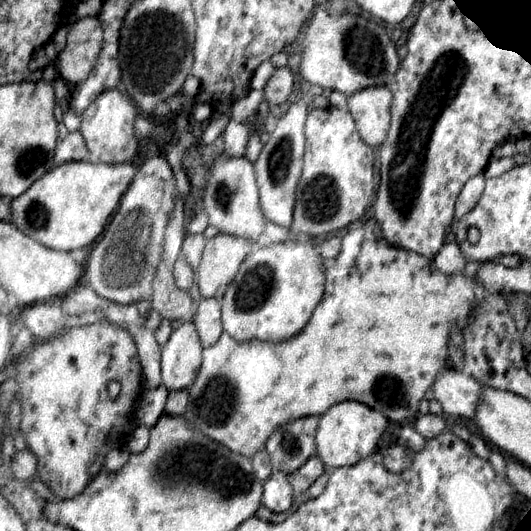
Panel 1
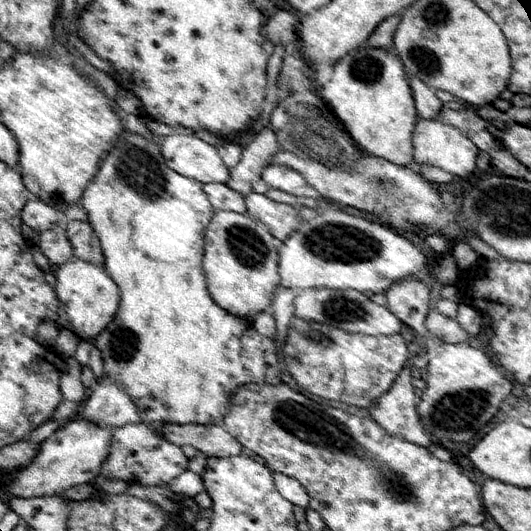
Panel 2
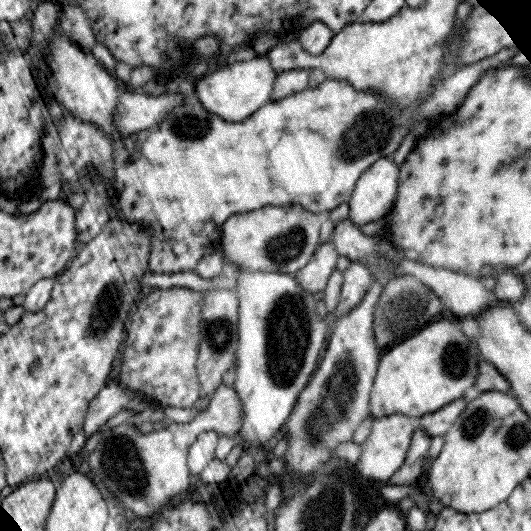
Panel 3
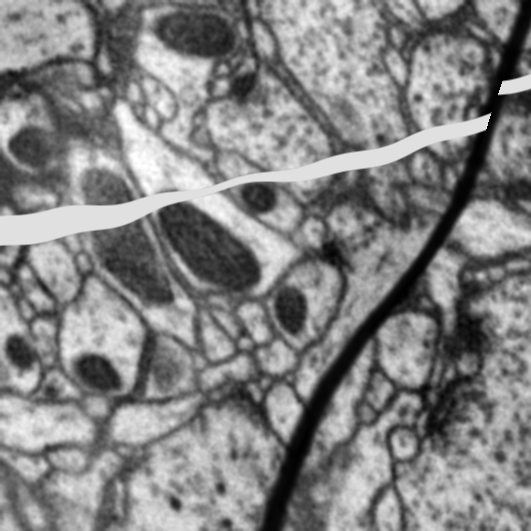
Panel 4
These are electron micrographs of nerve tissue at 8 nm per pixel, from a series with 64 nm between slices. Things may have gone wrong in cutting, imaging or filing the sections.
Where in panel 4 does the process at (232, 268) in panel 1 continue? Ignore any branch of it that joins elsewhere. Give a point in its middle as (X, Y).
(254, 320)

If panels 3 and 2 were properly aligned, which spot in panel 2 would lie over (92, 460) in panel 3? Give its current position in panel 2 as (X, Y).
(459, 439)

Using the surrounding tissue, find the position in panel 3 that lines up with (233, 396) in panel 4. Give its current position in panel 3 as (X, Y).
(389, 245)

